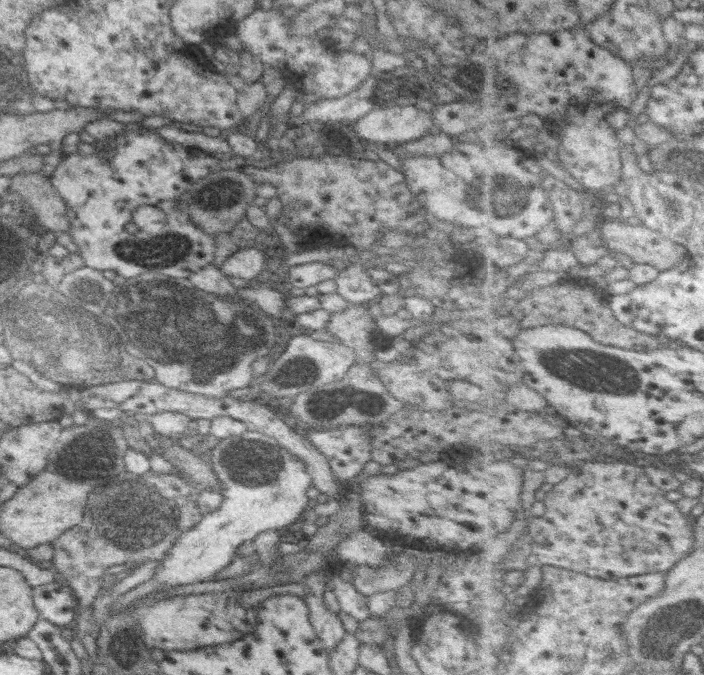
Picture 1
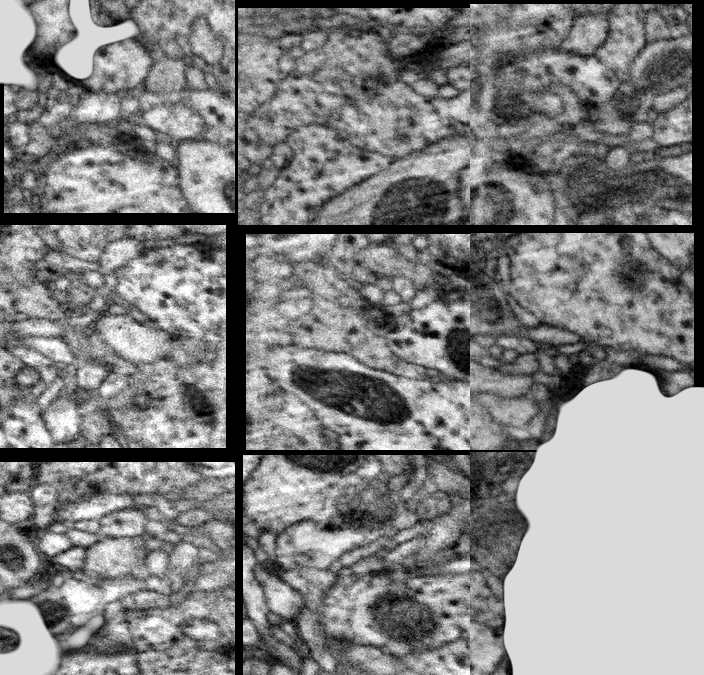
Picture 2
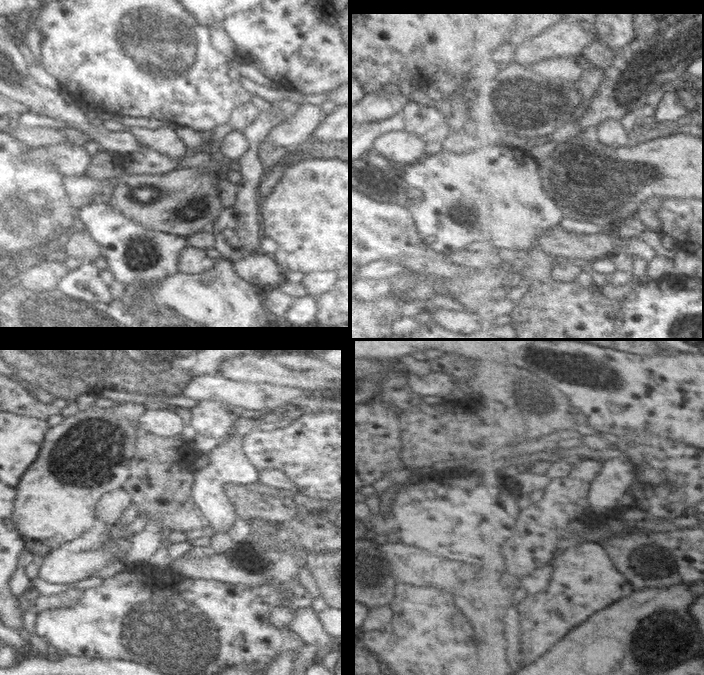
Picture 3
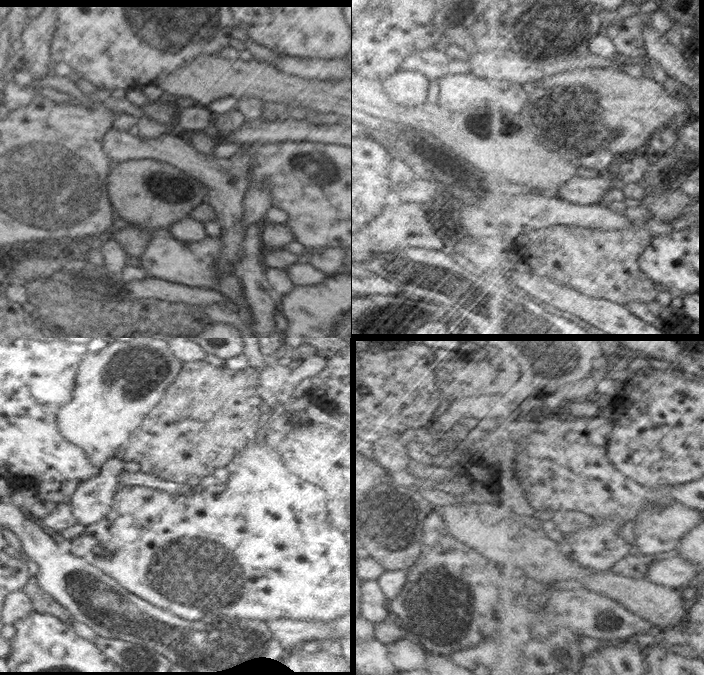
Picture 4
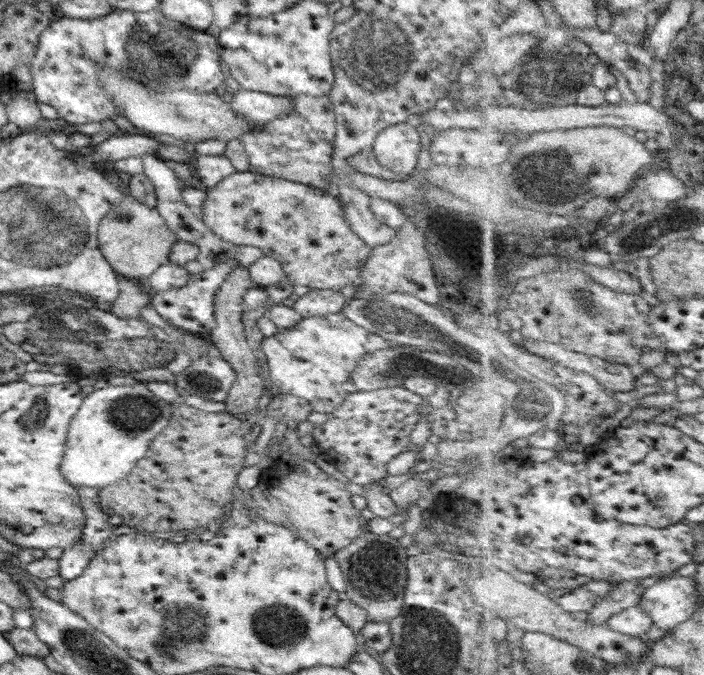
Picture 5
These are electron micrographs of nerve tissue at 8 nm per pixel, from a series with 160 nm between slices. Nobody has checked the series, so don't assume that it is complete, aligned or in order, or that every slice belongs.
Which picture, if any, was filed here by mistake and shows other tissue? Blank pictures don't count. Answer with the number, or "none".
none

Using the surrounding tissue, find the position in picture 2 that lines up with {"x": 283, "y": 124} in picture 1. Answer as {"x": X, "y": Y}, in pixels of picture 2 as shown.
{"x": 60, "y": 110}

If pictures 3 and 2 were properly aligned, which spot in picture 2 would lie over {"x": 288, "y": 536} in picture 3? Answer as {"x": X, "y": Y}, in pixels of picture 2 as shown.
{"x": 39, "y": 295}

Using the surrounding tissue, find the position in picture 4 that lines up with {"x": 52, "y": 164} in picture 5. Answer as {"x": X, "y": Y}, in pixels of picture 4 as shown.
{"x": 62, "y": 124}

